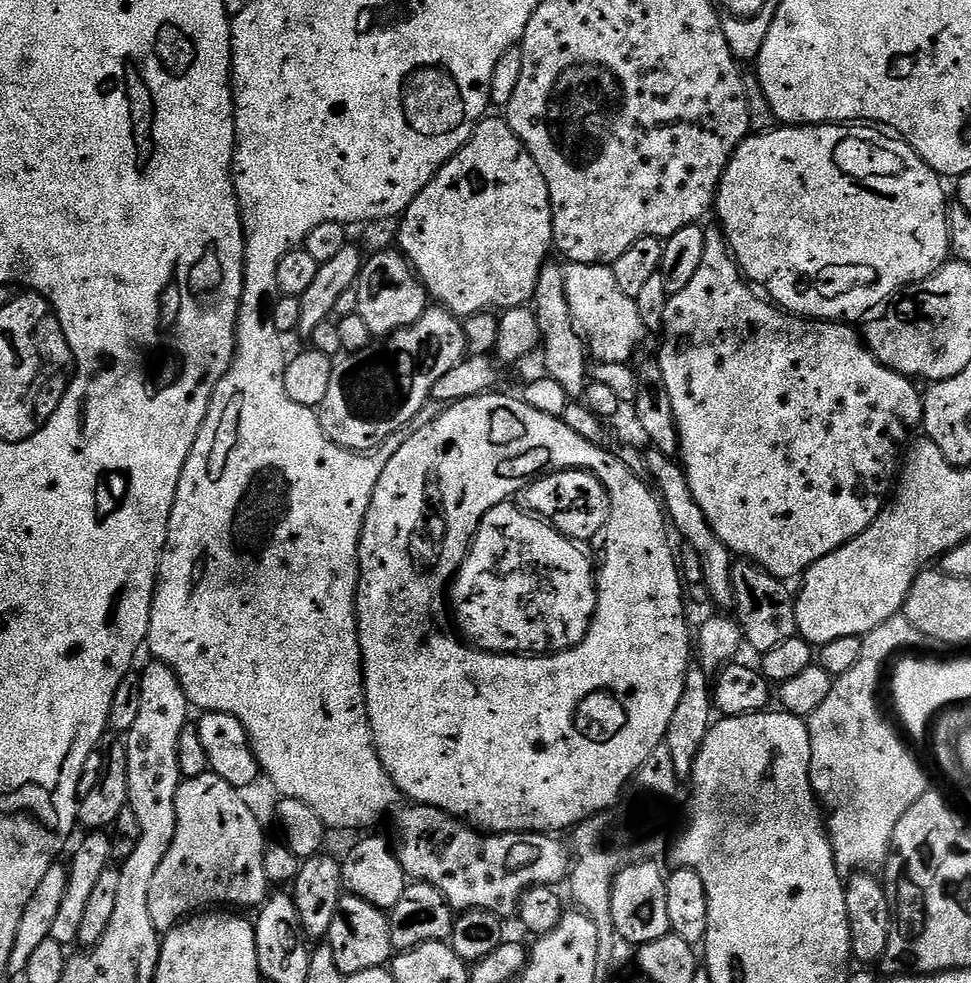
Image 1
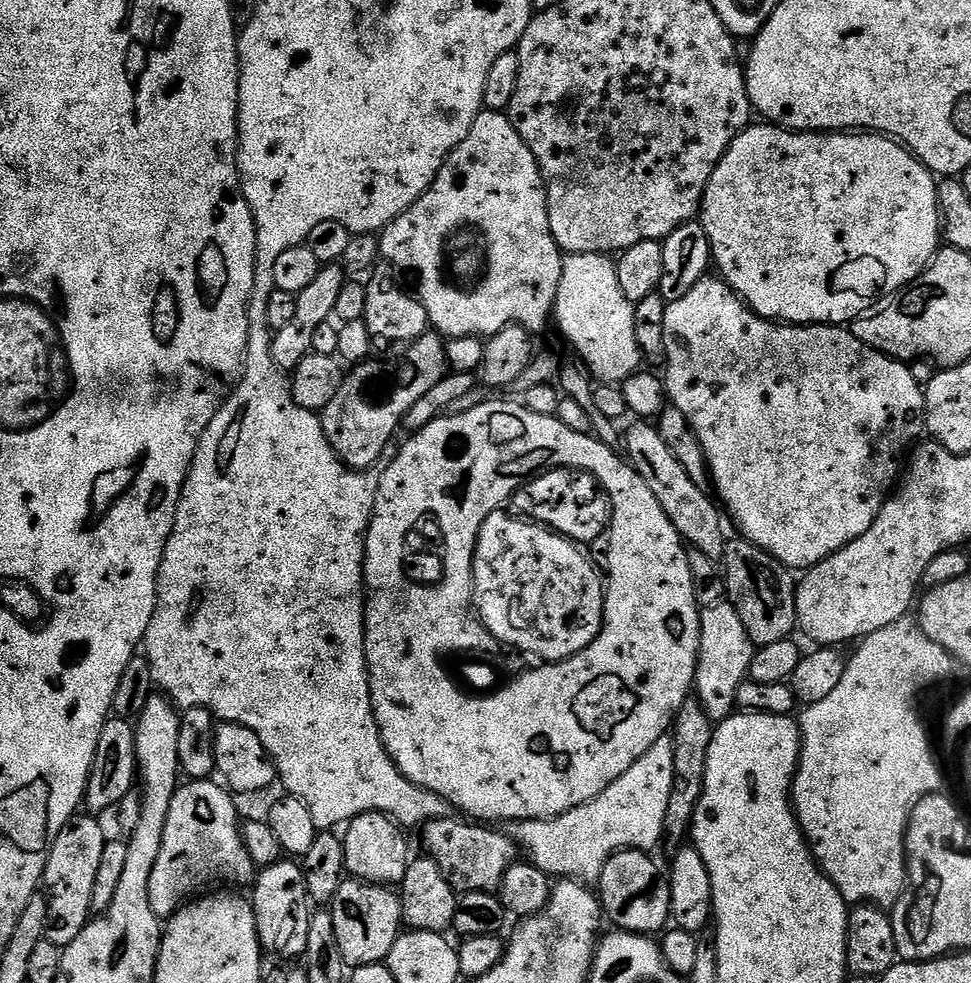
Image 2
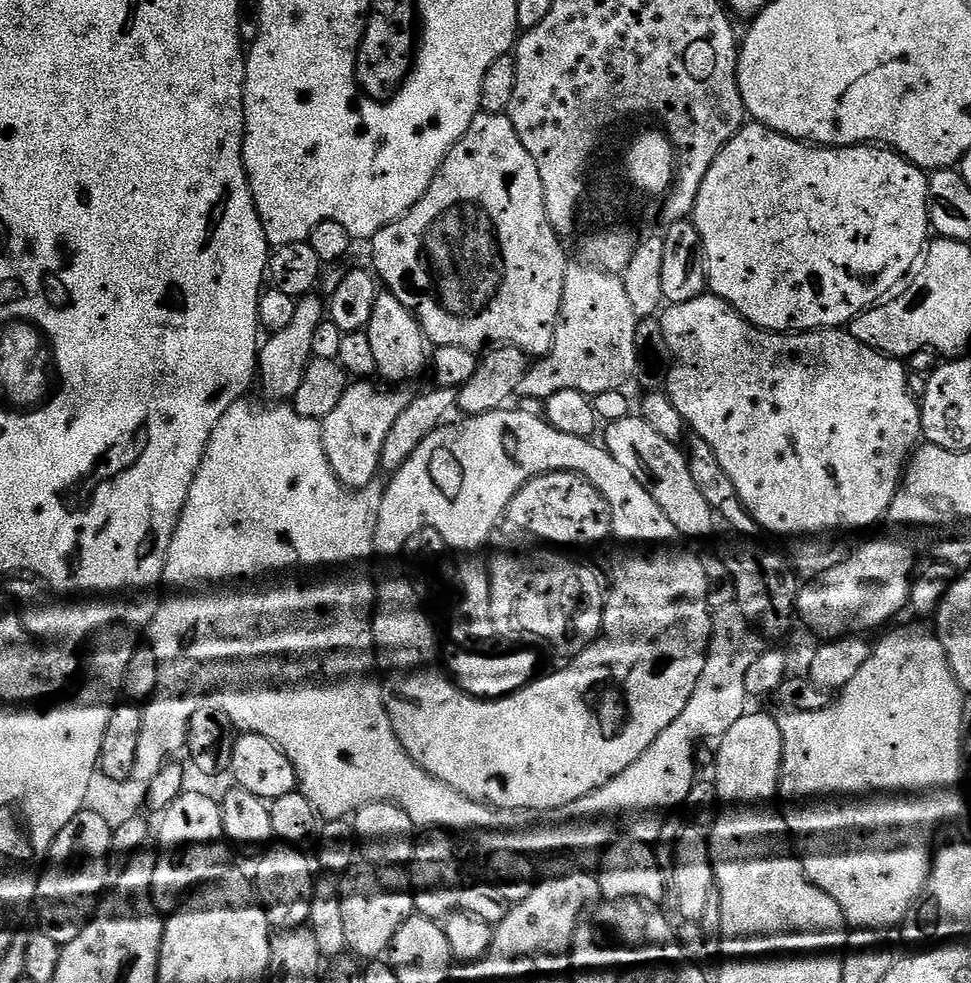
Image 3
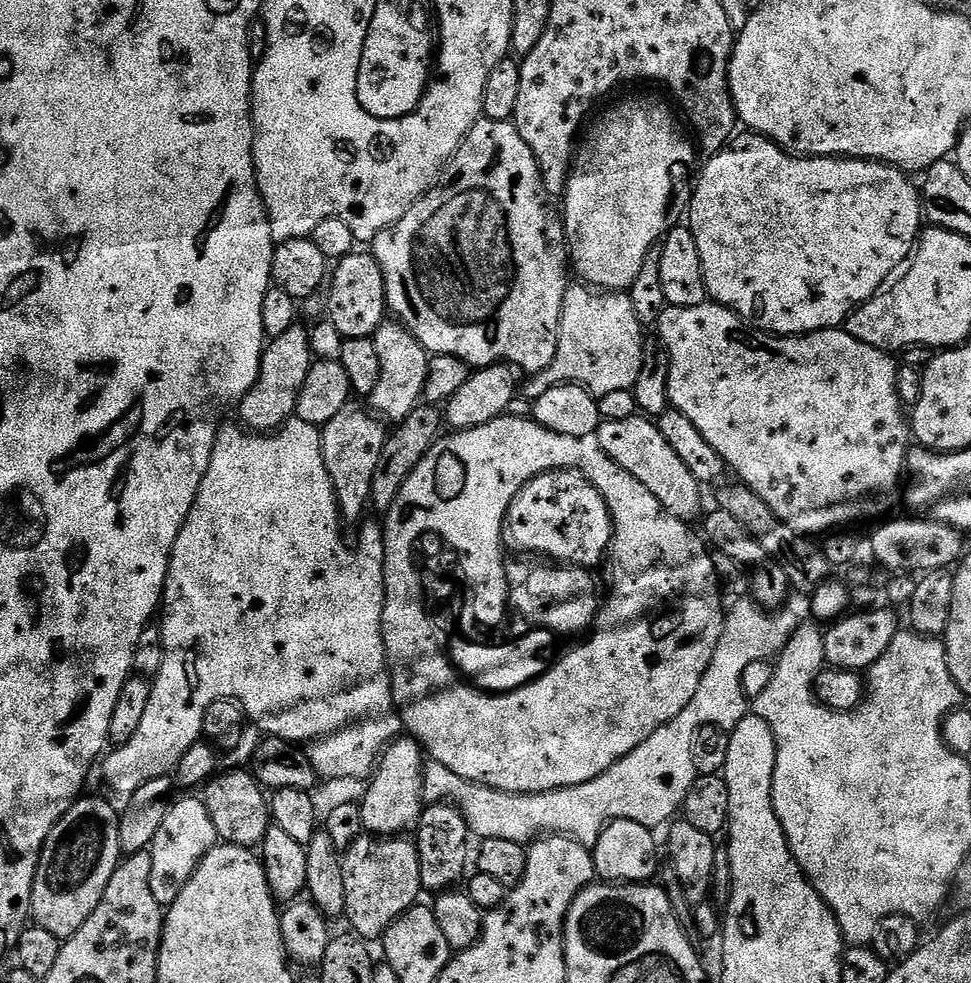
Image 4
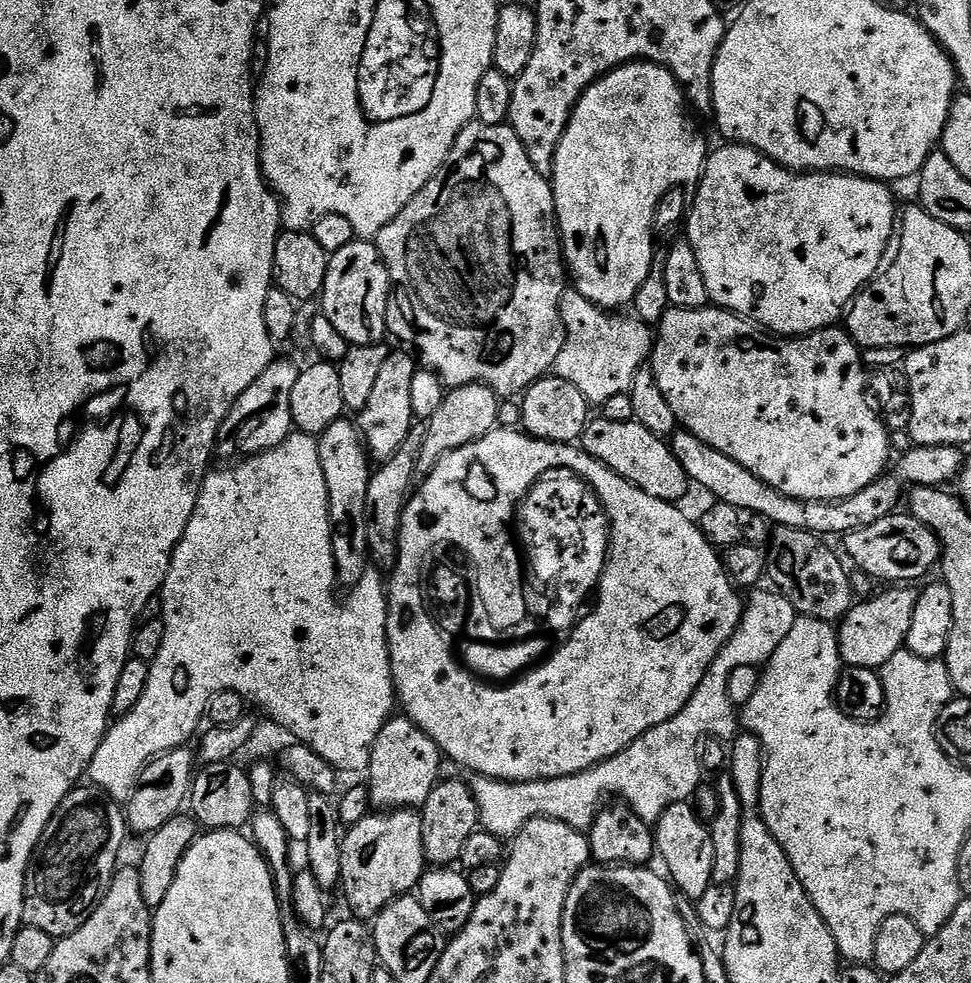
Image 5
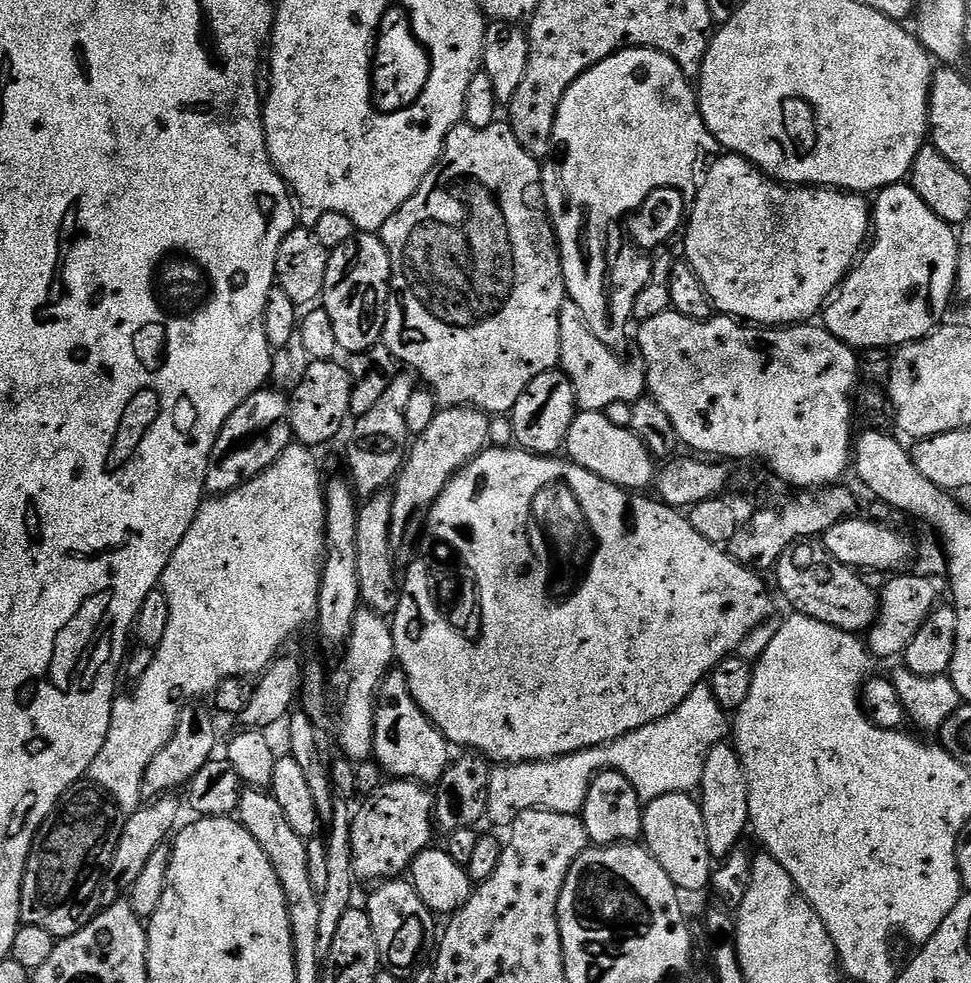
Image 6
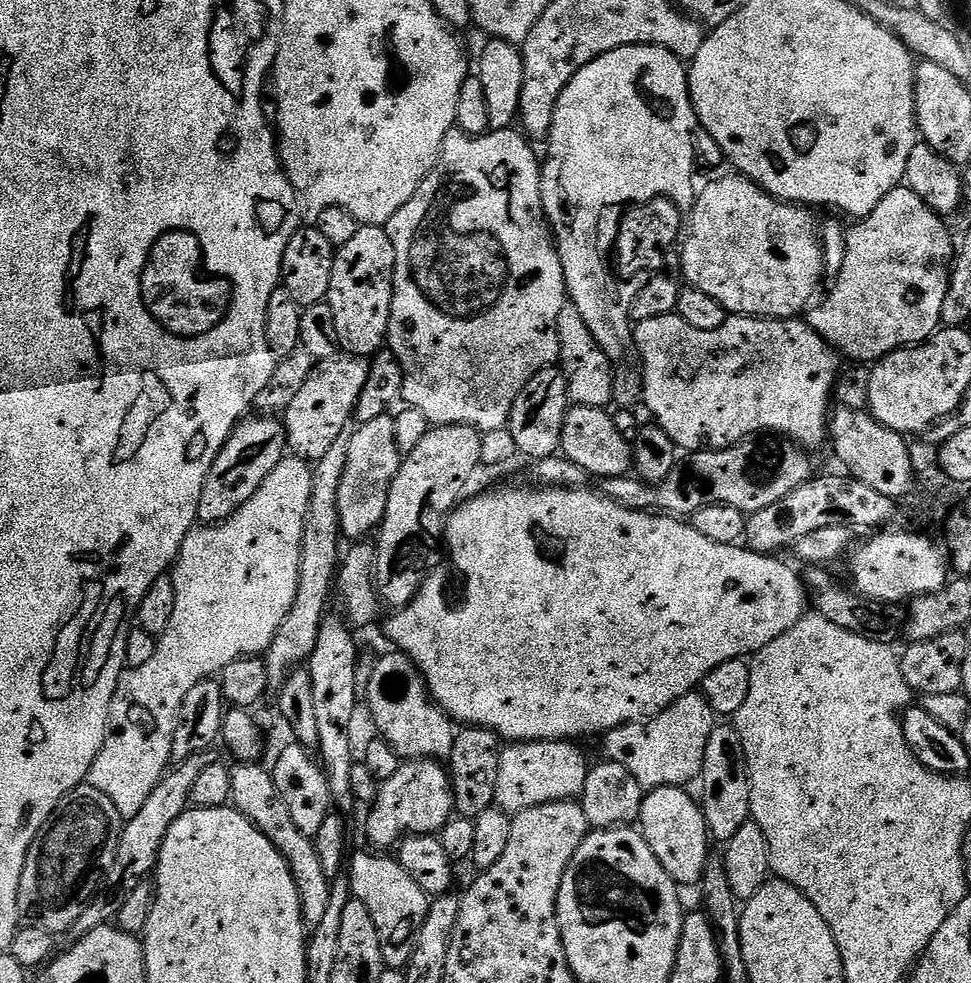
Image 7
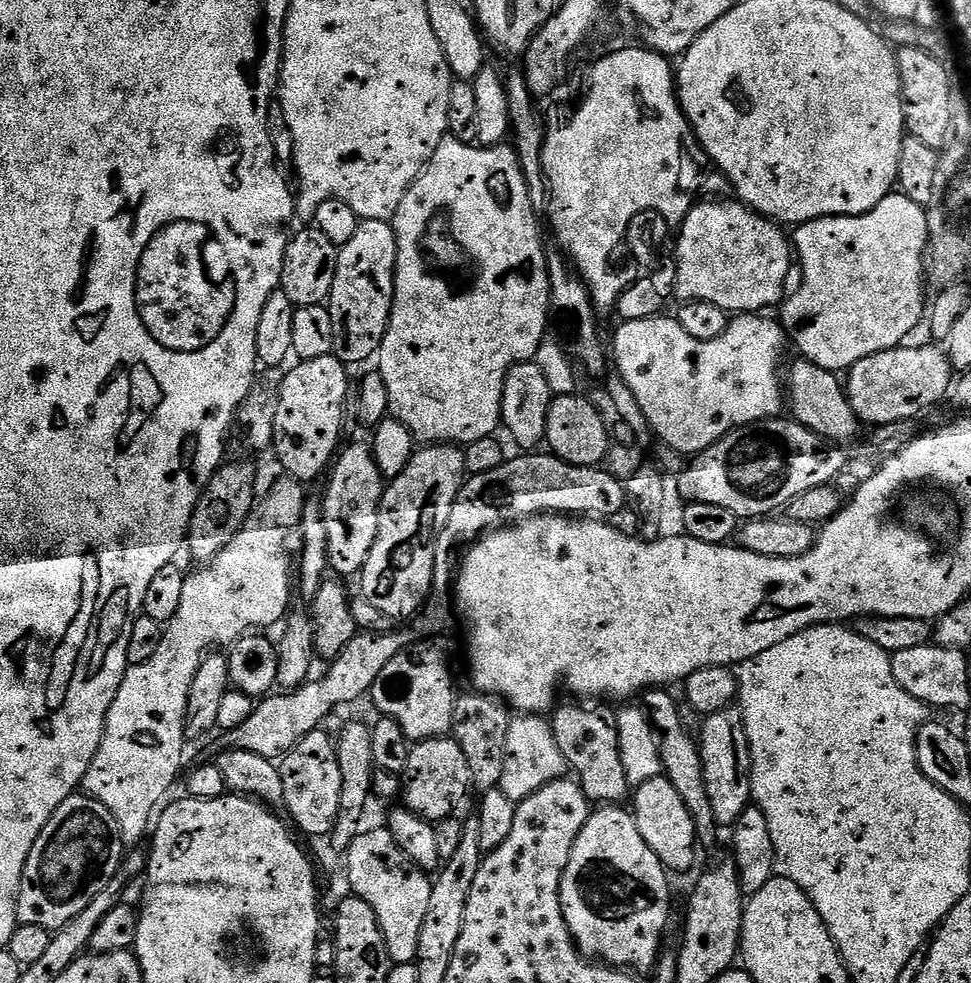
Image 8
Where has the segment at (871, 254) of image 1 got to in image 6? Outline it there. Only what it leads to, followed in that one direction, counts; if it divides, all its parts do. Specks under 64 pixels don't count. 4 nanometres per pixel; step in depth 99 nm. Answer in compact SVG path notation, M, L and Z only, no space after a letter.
M731 154L721 155L721 160L716 160L708 168L708 173L703 173L696 189L696 195L690 204L690 211L686 216L684 234L683 259L698 274L702 286L706 286L706 294L712 299L713 309L717 313L734 316L741 322L751 322L756 326L791 326L803 324L813 319L812 315L819 313L827 305L836 289L844 283L844 277L852 271L866 241L870 236L870 204L863 195L854 192L842 192L834 188L818 188L815 186L789 186L767 176L761 168L750 163L746 158Z

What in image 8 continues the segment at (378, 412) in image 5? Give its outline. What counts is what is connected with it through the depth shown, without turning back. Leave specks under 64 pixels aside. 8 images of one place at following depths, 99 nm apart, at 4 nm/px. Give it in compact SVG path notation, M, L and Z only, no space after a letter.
M367 443L346 448L335 457L327 477L328 489L322 493L328 567L340 578L355 577L364 568L374 538L378 538L380 503L386 487L386 478L378 470L378 462Z

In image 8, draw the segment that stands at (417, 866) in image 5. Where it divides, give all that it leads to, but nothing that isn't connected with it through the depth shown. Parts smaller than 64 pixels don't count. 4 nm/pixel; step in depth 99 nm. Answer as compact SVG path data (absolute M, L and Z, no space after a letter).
M439 736L433 740L421 740L412 744L410 758L406 758L406 770L402 773L402 804L423 820L439 822L447 820L460 804L460 799L470 792L470 768L466 766L466 756L454 738Z

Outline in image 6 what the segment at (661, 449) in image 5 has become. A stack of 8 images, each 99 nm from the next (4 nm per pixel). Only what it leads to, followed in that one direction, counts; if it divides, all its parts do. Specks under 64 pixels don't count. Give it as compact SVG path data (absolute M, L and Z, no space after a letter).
M577 411L570 426L566 456L572 463L598 474L598 478L629 490L651 489L658 471L657 461L632 429L614 426L603 412Z

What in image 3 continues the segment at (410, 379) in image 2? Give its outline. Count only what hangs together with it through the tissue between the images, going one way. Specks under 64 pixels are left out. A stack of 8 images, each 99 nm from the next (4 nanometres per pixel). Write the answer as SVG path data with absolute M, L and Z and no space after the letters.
M372 382L349 383L347 390L342 394L342 402L338 402L338 406L334 406L334 410L330 410L330 414L326 414L326 418L322 421L322 446L326 450L330 470L334 470L338 482L342 482L349 490L365 488L371 480L377 479L381 471L380 459L382 445L386 443L386 434L390 434L394 421L398 419L398 414L402 414L402 410L406 410L406 406L412 400L411 391L384 388L375 388Z

